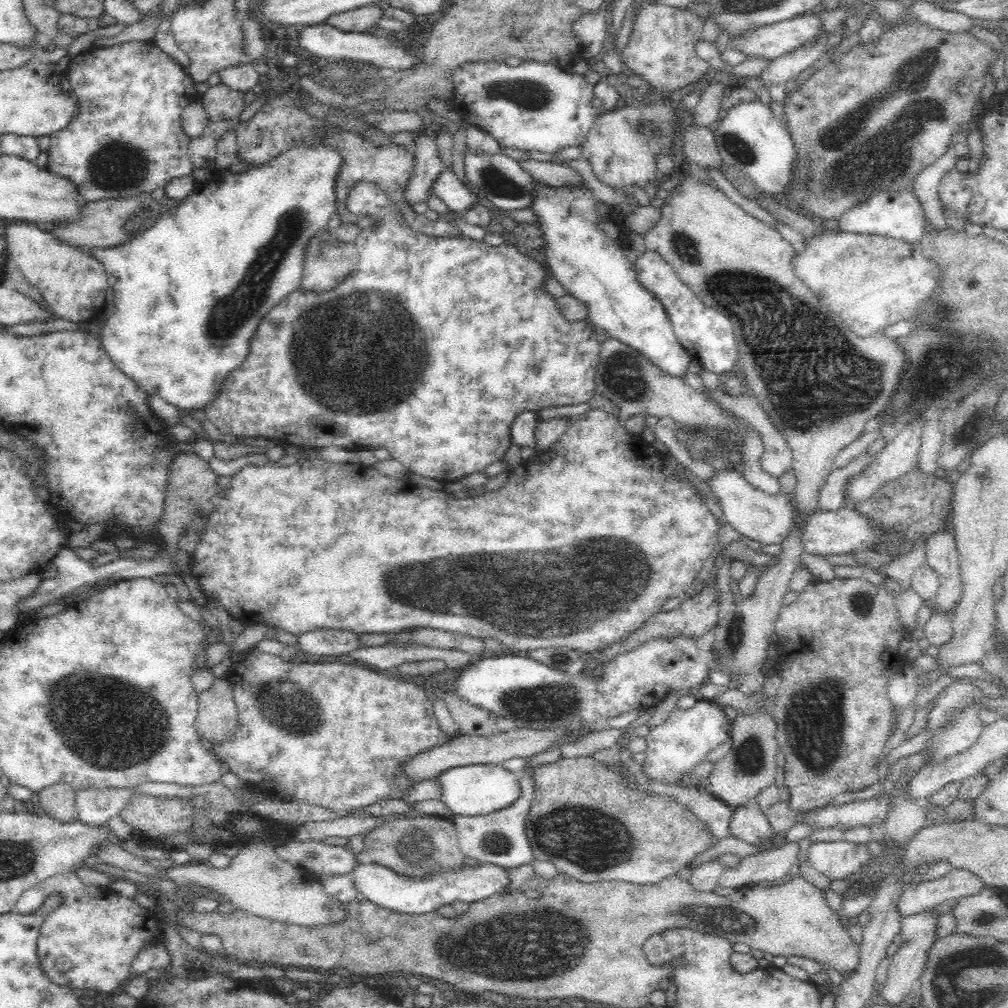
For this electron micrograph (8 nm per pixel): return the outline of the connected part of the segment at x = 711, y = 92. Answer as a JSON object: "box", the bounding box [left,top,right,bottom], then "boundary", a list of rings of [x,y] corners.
{"box":[692,83,724,131],"boundary":[[[714,83],[702,94],[702,98],[693,109],[692,114],[695,124],[700,128],[713,131],[717,123],[720,122],[721,119],[719,118],[719,114],[722,110],[722,102],[724,102],[724,89],[724,85]]]}

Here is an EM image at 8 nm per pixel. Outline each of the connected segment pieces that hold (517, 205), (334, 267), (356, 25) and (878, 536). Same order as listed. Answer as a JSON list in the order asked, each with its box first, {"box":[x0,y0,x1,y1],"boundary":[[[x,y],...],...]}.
[{"box":[465,152,540,212],"boundary":[[[467,152],[465,158],[465,178],[468,183],[478,189],[478,194],[485,198],[487,203],[498,207],[504,212],[533,208],[537,197],[537,186],[540,184],[532,177],[528,170],[512,157],[500,154],[472,154]]]},{"box":[296,226,361,295],"boundary":[[[322,226],[314,230],[308,236],[302,248],[302,258],[300,258],[300,282],[297,283],[296,290],[302,293],[314,293],[321,295],[337,286],[343,284],[355,273],[361,261],[361,251],[357,246],[357,239],[338,238],[337,233],[330,232],[328,226]]]},{"box":[324,5,385,32],"boundary":[[[372,5],[360,7],[347,13],[335,14],[327,18],[324,24],[335,26],[346,32],[361,32],[368,28],[378,25],[378,22],[385,16],[385,8],[382,6]]]},{"box":[840,452,954,574],"boundary":[[[879,452],[872,457],[864,471],[848,476],[840,491],[842,506],[854,509],[864,521],[868,521],[868,529],[872,533],[868,542],[861,543],[857,550],[847,551],[846,554],[850,554],[856,562],[854,567],[860,566],[865,572],[870,570],[870,573],[882,574],[884,569],[891,568],[896,561],[907,557],[916,549],[926,549],[927,541],[935,534],[950,533],[947,530],[948,518],[952,519],[954,483],[948,478],[936,476],[934,472],[924,471],[916,458],[908,470],[902,471],[896,478],[878,482],[864,498],[851,498],[851,482],[870,473],[871,464],[879,460],[878,454]]]}]

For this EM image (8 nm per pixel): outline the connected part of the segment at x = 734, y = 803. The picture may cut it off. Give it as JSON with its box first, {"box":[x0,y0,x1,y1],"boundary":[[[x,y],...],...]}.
{"box":[700,712,778,810],"boundary":[[[768,712],[743,719],[738,716],[732,725],[731,751],[725,758],[713,763],[708,778],[700,782],[700,787],[736,810],[736,808],[754,802],[754,798],[760,794],[760,790],[775,782],[778,744],[774,721]]]}

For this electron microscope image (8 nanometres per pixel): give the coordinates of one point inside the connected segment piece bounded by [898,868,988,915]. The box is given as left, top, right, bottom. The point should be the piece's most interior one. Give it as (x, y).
(959, 882)

